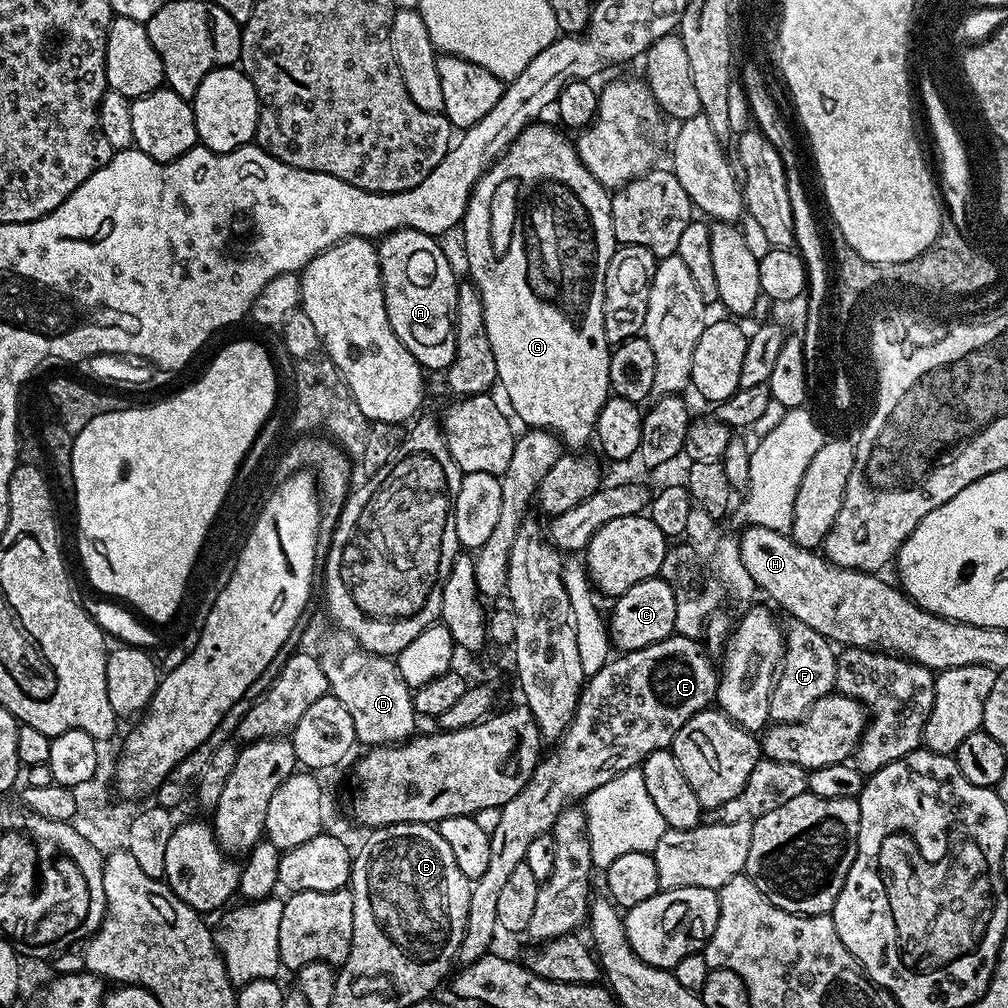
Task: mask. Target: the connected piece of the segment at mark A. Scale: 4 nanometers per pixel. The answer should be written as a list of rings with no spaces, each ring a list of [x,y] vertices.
[[[399,228],[379,237],[376,244],[378,266],[382,274],[382,290],[386,302],[386,318],[390,318],[390,330],[398,334],[398,342],[414,354],[421,369],[429,373],[443,373],[454,362],[456,349],[456,290],[458,279],[446,253],[440,249],[441,241],[430,234],[422,234],[422,230]]]

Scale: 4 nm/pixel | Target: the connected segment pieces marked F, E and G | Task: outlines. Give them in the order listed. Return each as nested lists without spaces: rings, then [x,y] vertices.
[[[792,620],[789,625],[784,628],[784,656],[780,659],[770,698],[768,718],[777,724],[793,724],[801,720],[818,698],[829,695],[836,686],[838,652],[832,641],[797,620]]]
[[[673,634],[667,636],[662,642],[654,642],[650,646],[646,646],[642,650],[634,650],[617,655],[615,658],[609,659],[606,666],[602,666],[602,670],[598,670],[598,674],[587,677],[584,689],[580,692],[580,701],[576,707],[574,718],[570,722],[570,726],[564,731],[564,735],[560,737],[556,748],[552,753],[545,755],[541,759],[540,764],[534,770],[534,774],[530,778],[530,782],[518,794],[514,794],[514,798],[510,798],[510,802],[506,802],[500,809],[500,817],[498,818],[498,826],[494,826],[494,830],[490,833],[490,862],[486,865],[486,870],[482,873],[482,878],[478,878],[472,885],[472,893],[470,894],[470,910],[466,918],[466,930],[464,937],[460,943],[460,954],[458,957],[461,965],[474,962],[478,958],[489,955],[492,939],[498,936],[498,897],[502,895],[502,886],[510,878],[510,873],[514,871],[520,864],[524,863],[526,858],[526,849],[530,847],[530,842],[534,842],[534,838],[549,835],[554,826],[554,822],[558,818],[558,814],[563,808],[569,807],[573,802],[583,801],[585,796],[589,796],[598,786],[606,786],[606,782],[610,782],[610,778],[614,778],[618,774],[622,774],[631,768],[638,768],[644,763],[650,754],[654,754],[654,750],[659,748],[668,748],[671,745],[674,734],[678,734],[678,730],[682,730],[682,726],[686,726],[686,722],[690,722],[690,718],[694,714],[698,714],[704,708],[709,707],[716,698],[716,686],[718,683],[718,670],[712,666],[712,660],[707,656],[705,645],[699,639],[690,636],[681,636]]]
[[[537,122],[535,124],[529,124],[527,128],[522,130],[522,134],[518,134],[516,141],[508,147],[506,151],[500,156],[496,157],[496,160],[492,165],[484,171],[482,178],[474,186],[474,190],[470,194],[468,199],[468,205],[464,211],[464,218],[462,221],[462,229],[464,228],[464,256],[468,259],[468,272],[470,275],[471,283],[475,284],[478,294],[482,298],[482,314],[484,315],[484,321],[486,322],[486,338],[490,338],[490,350],[494,350],[494,366],[496,367],[496,378],[499,387],[504,387],[504,396],[508,399],[507,407],[514,413],[516,411],[515,419],[521,420],[524,426],[528,428],[543,428],[545,432],[552,433],[561,445],[568,450],[580,450],[587,440],[593,439],[596,431],[596,423],[598,422],[598,414],[602,410],[602,406],[608,401],[610,395],[610,358],[612,357],[612,348],[606,338],[606,326],[602,322],[602,302],[604,301],[604,283],[606,282],[606,266],[610,266],[610,258],[616,253],[618,247],[616,239],[614,238],[614,226],[610,222],[610,206],[612,205],[612,197],[609,189],[603,188],[598,182],[598,178],[594,178],[594,174],[590,174],[590,170],[586,165],[580,161],[580,155],[576,153],[576,145],[571,139],[567,140],[563,136],[565,133],[561,131],[559,127],[551,128],[550,125],[544,124],[545,122]]]

